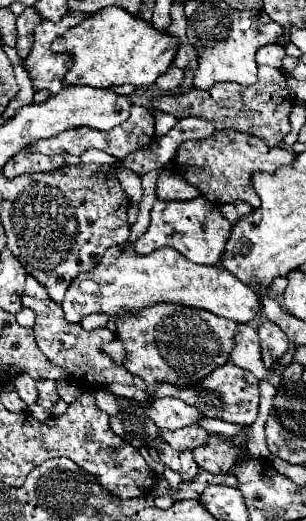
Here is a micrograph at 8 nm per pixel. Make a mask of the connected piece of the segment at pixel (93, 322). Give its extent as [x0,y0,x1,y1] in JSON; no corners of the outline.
[82,314,110,330]

